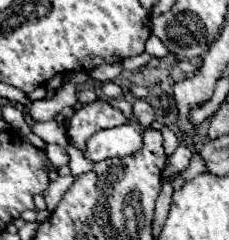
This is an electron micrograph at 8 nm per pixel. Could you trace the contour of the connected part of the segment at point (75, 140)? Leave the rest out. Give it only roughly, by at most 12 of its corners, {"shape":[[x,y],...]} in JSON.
{"shape":[[103,100],[75,110],[67,136],[85,150],[93,134],[127,118]]}

